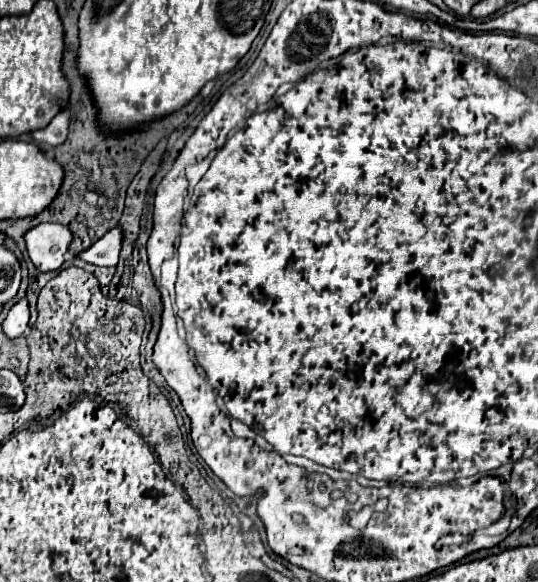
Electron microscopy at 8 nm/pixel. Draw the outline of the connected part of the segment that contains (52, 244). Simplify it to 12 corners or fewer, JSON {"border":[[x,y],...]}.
{"border":[[40,223],[24,241],[36,269],[56,271],[70,229]]}

